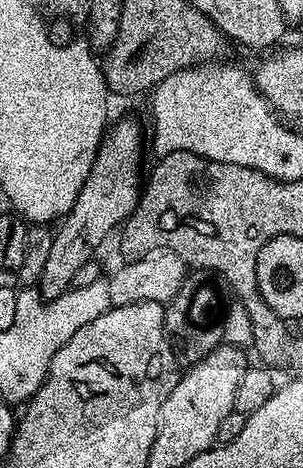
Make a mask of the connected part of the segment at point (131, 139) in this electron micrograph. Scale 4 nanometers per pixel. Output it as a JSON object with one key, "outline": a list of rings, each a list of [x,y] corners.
{"outline":[[[124,118],[121,122],[114,122],[111,123],[107,133],[103,135],[102,141],[96,149],[96,158],[93,160],[91,168],[87,170],[88,175],[82,184],[82,192],[78,192],[78,200],[74,200],[74,208],[70,208],[70,212],[59,219],[58,225],[55,227],[50,244],[50,256],[46,256],[46,265],[42,267],[42,276],[38,283],[38,293],[41,299],[52,299],[66,293],[69,290],[74,272],[82,264],[86,264],[87,261],[94,258],[92,246],[98,245],[112,229],[115,231],[123,224],[135,212],[136,206],[140,202],[142,193],[140,126],[132,118]]]}

